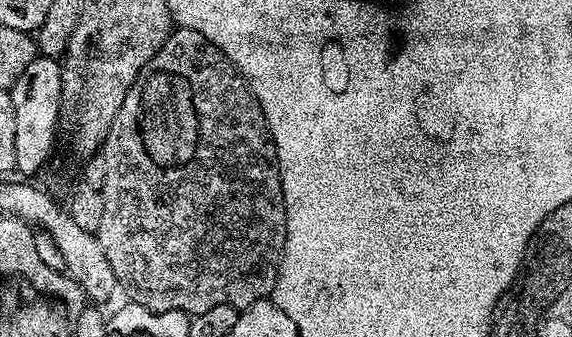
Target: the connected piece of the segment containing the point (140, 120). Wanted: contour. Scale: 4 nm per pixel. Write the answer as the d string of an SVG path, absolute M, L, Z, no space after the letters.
M189 27L173 30L158 49L158 53L154 53L152 60L140 70L140 76L134 81L130 93L126 93L126 101L122 101L122 109L118 109L110 125L110 133L104 139L103 155L104 183L101 182L99 188L106 206L102 213L102 222L98 224L94 234L102 245L102 250L106 252L110 269L114 269L119 290L125 291L131 302L151 311L185 311L191 317L206 313L206 309L214 309L214 305L230 305L243 309L260 299L269 298L275 292L286 241L286 209L280 166L276 160L276 146L266 117L245 85L243 77L209 39L202 37L202 33Z

